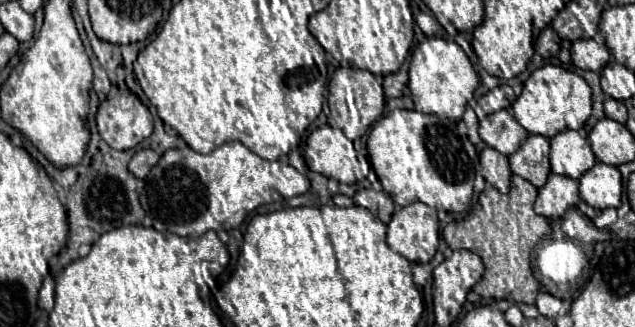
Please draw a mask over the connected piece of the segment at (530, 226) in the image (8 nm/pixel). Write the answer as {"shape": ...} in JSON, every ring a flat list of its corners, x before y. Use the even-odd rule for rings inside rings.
{"shape":[[514,177,508,195,500,195,494,187,488,187,482,191,478,203,468,213,468,217,464,217,462,221,452,221,444,227,442,235,450,249,470,249,482,257,486,273,482,281,474,285,474,291,480,297,534,305,540,283,532,275,530,251,544,235,550,235,552,231,548,219,532,211,536,197,538,189,530,181]]}

